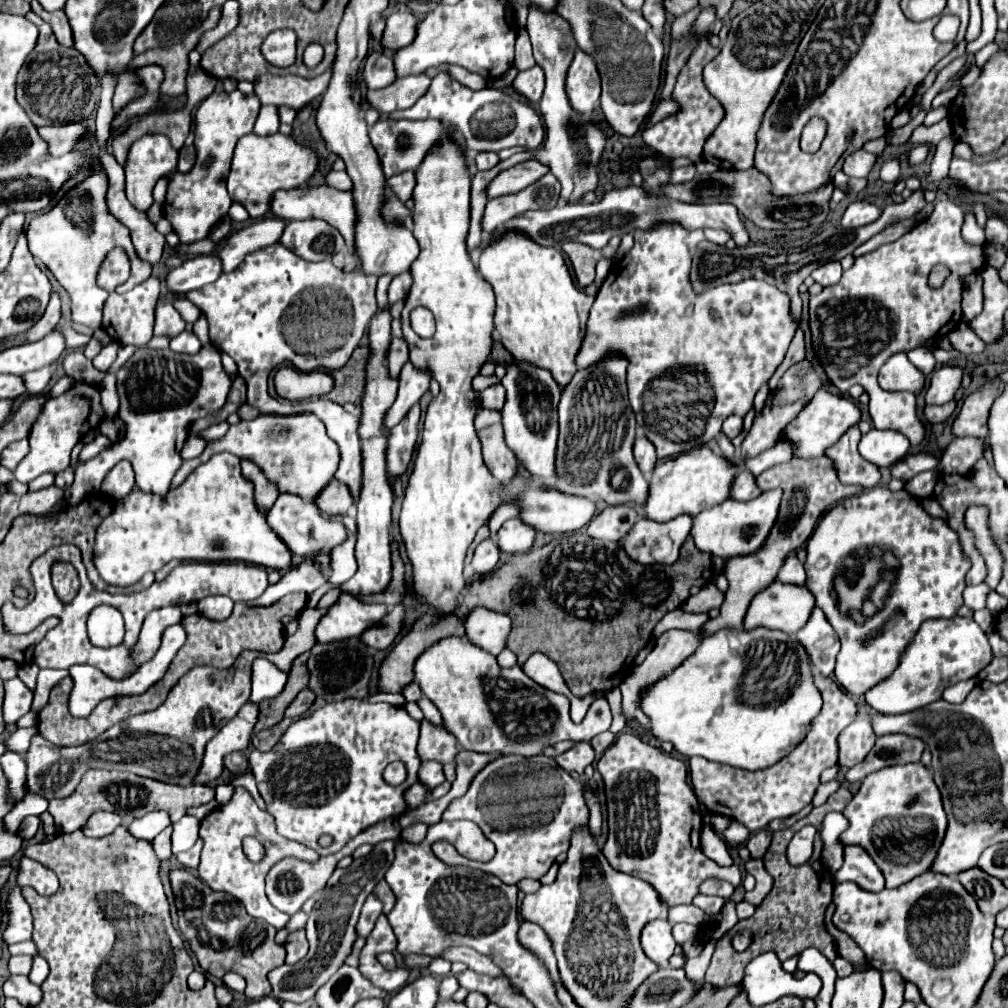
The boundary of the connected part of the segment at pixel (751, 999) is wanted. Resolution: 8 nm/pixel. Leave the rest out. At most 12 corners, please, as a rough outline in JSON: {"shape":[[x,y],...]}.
{"shape":[[773,951],[752,959],[742,991],[754,1007],[784,995],[814,999],[814,973],[794,979]]}

